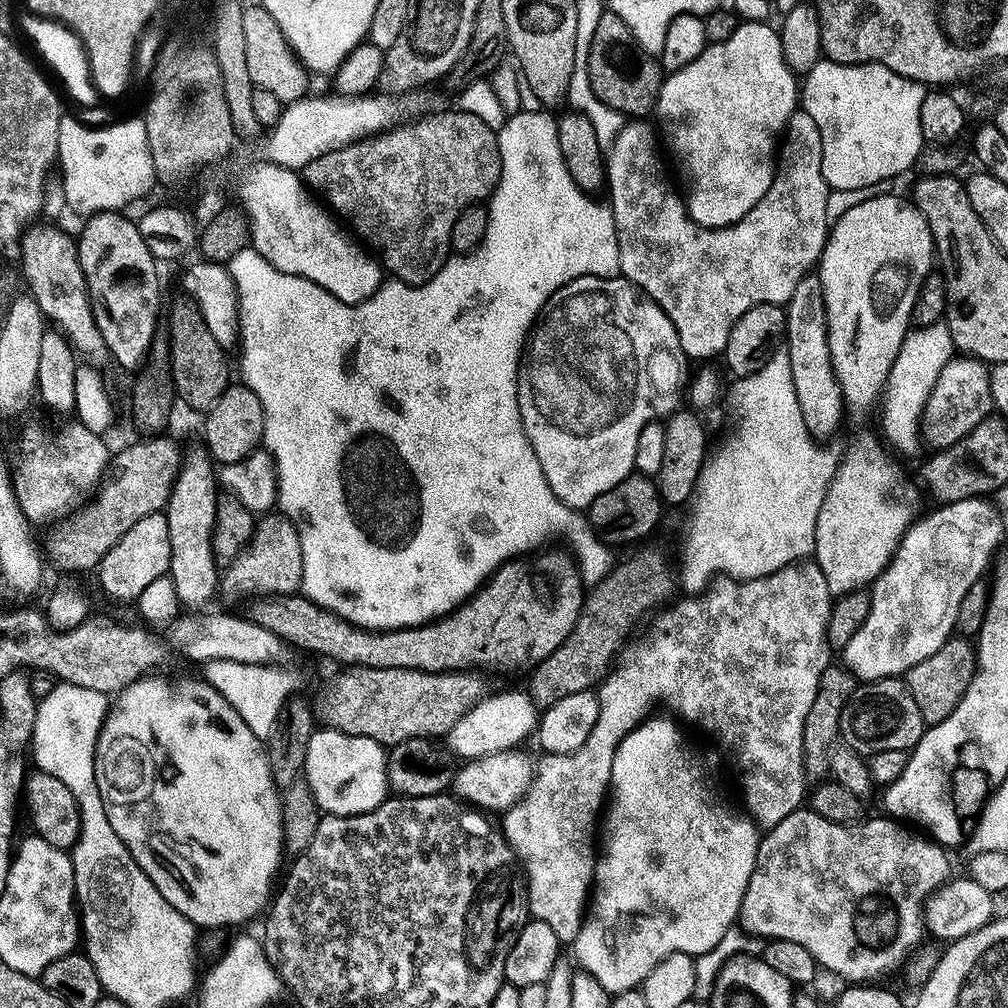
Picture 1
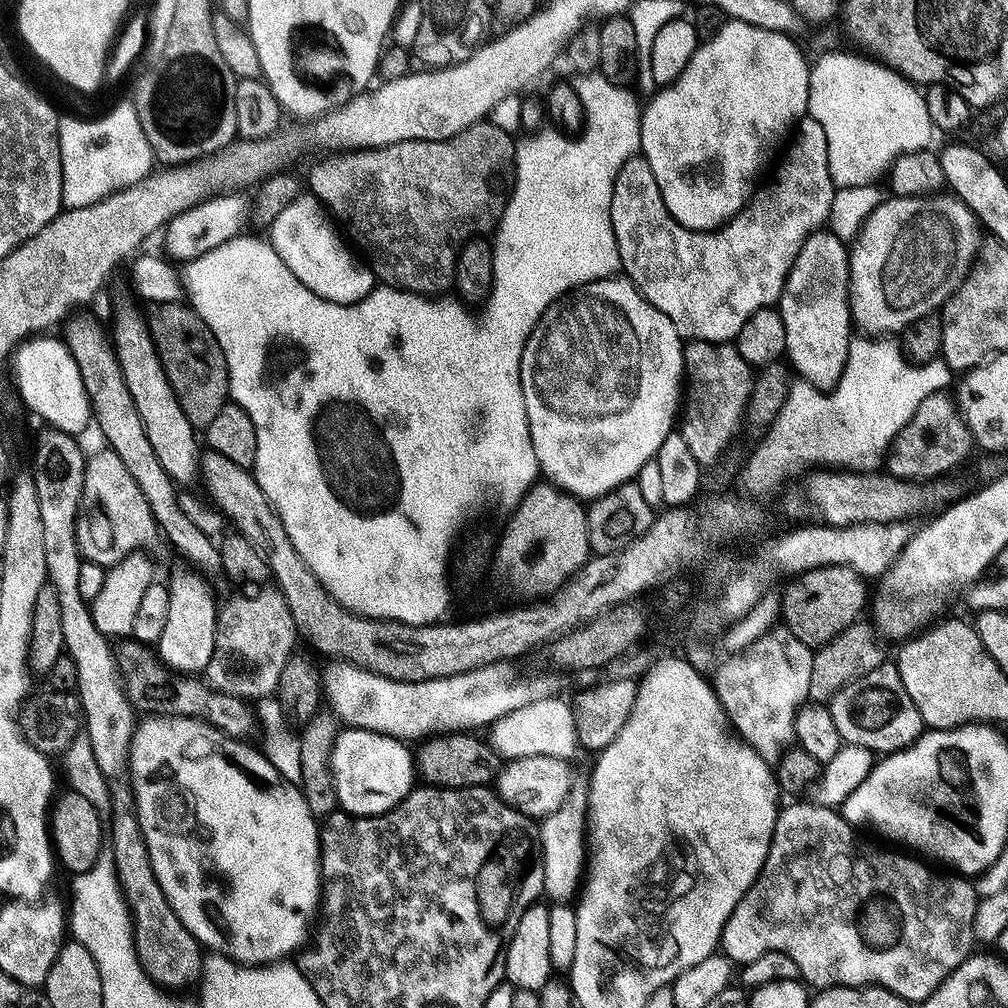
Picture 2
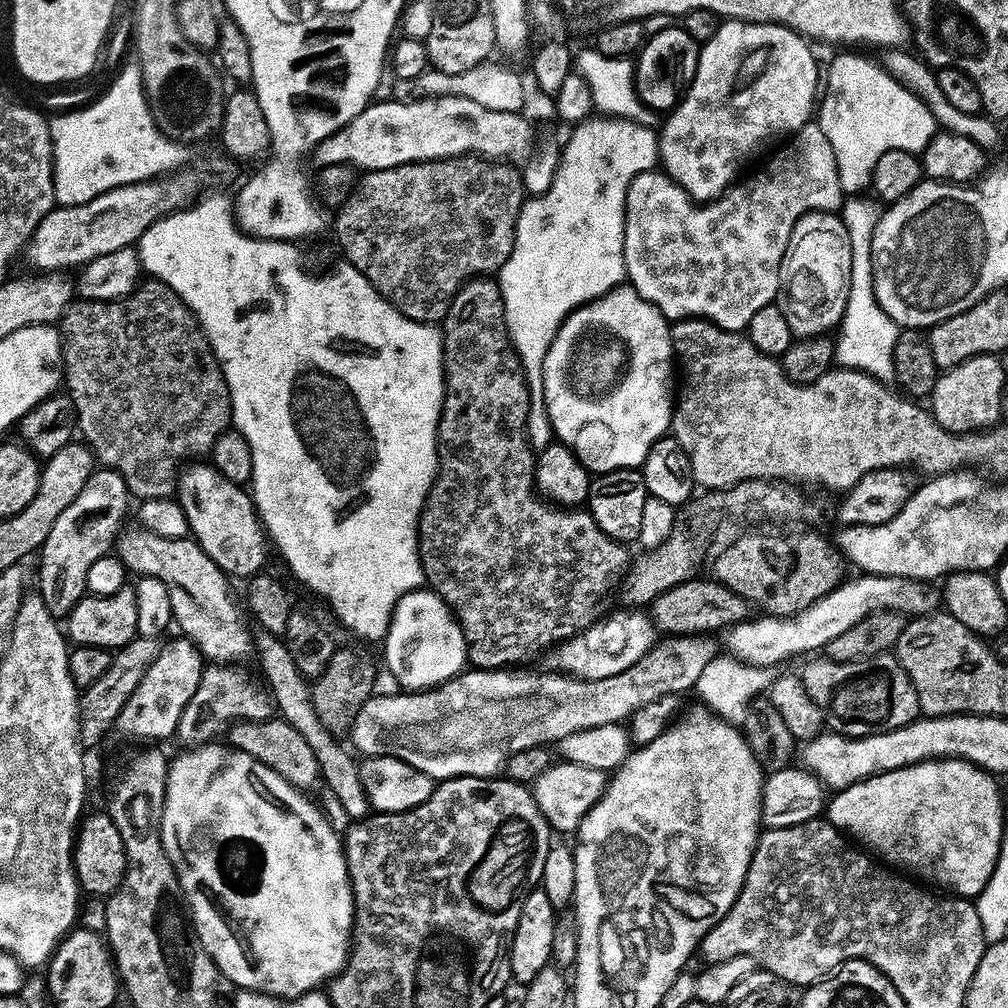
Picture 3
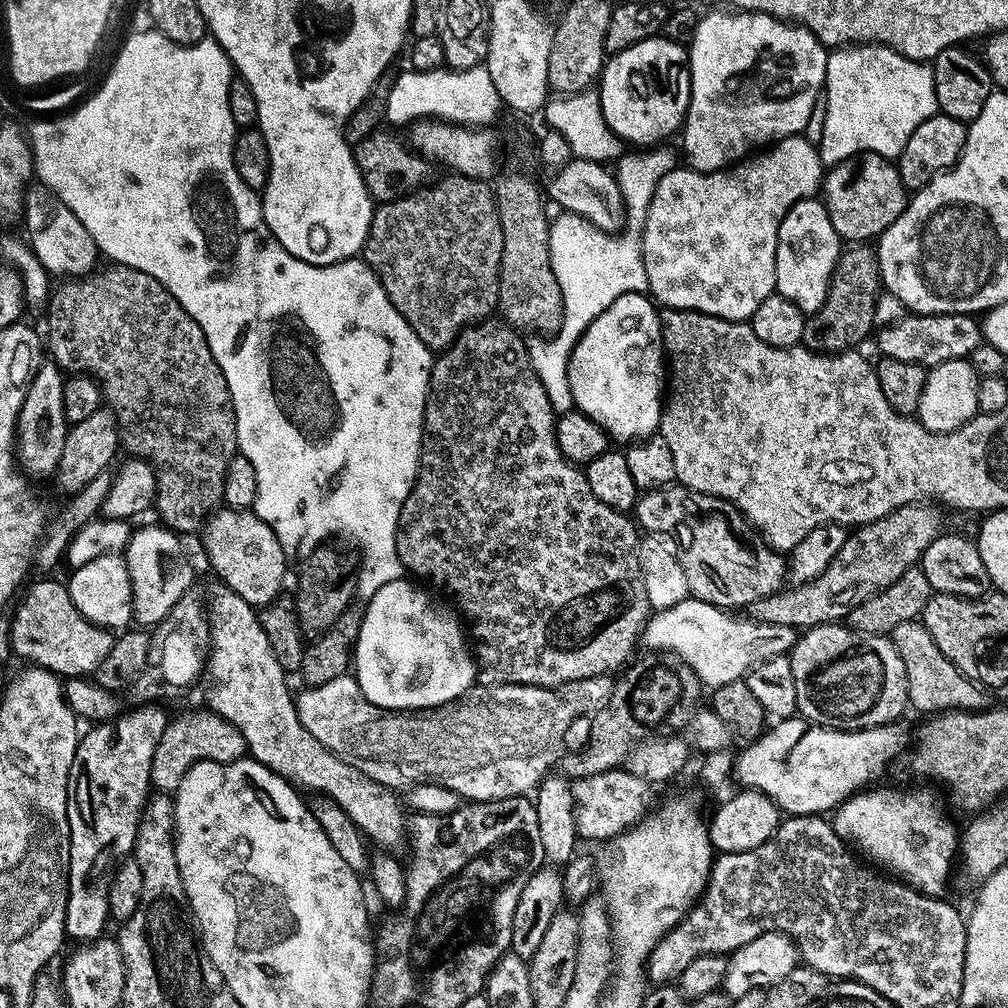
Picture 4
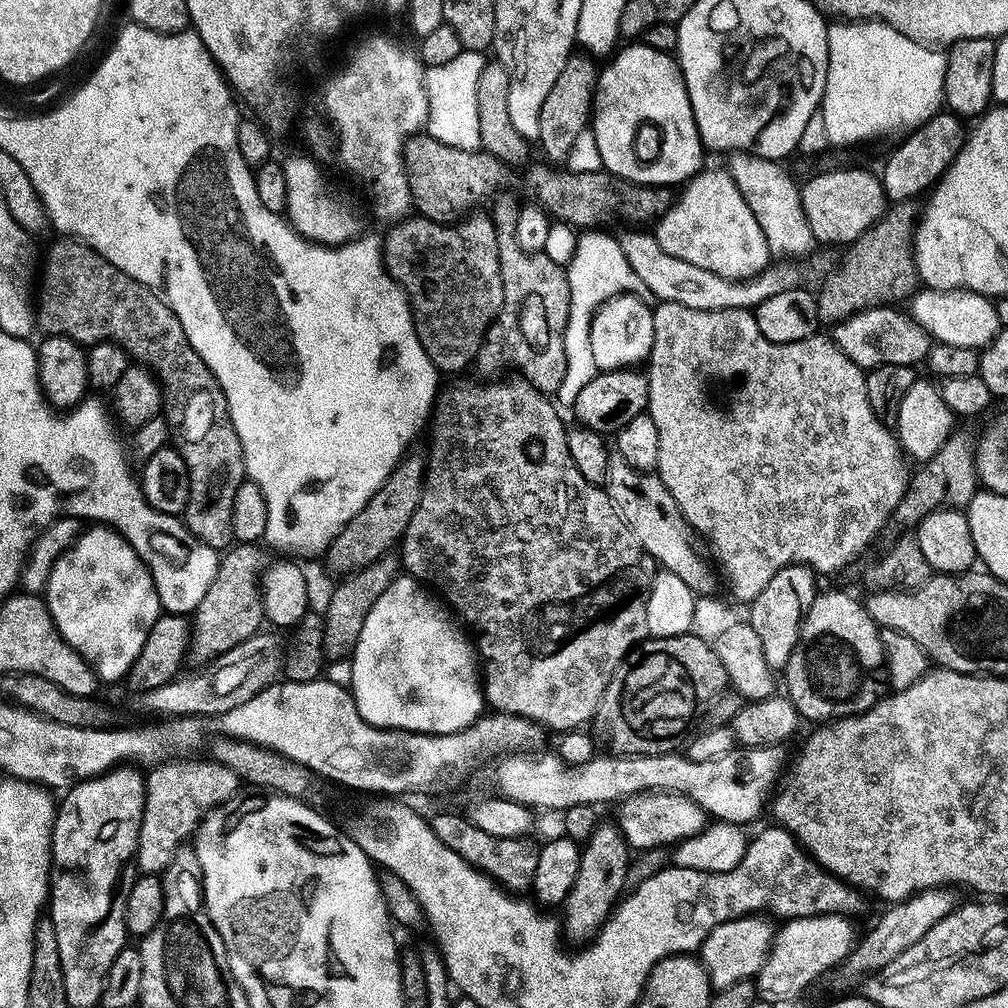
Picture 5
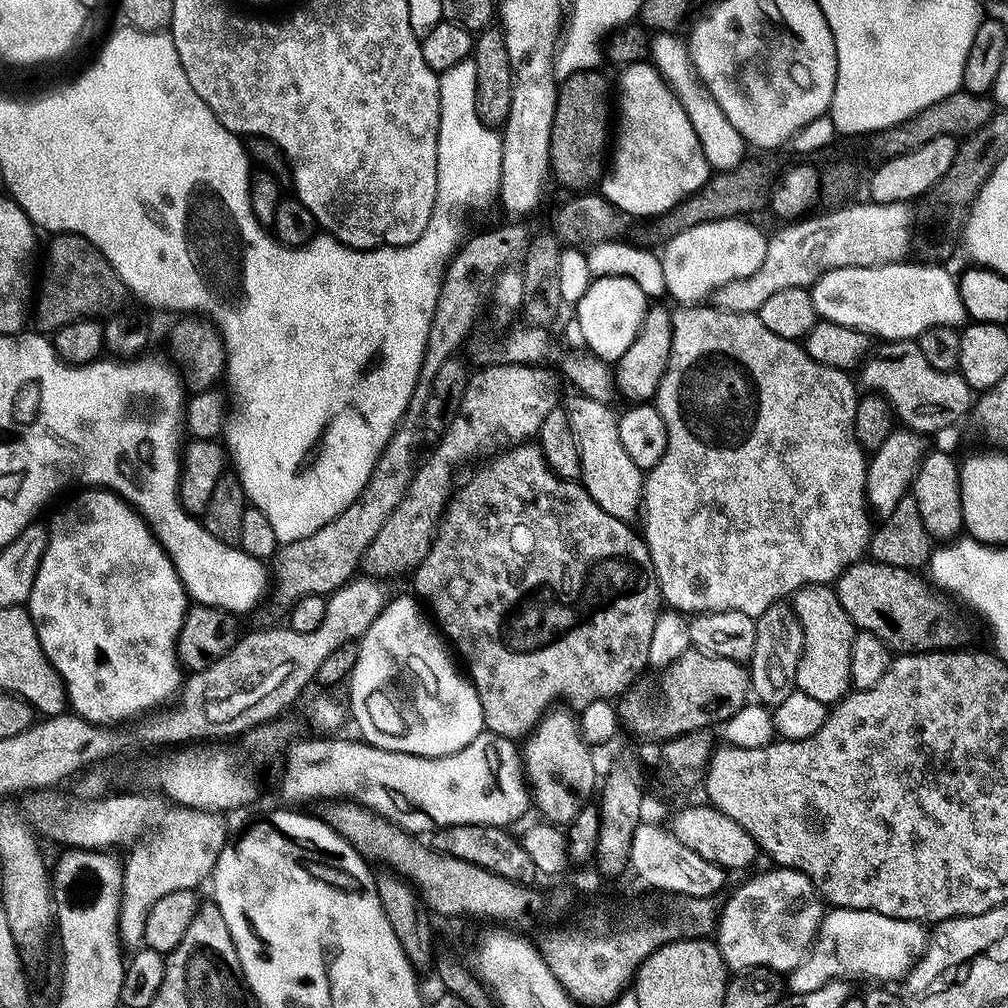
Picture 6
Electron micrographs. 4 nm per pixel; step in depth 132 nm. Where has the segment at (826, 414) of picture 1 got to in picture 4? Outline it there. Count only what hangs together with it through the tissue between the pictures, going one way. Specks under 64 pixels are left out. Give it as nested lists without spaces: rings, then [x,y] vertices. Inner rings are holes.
[[[820,198],[799,200],[784,215],[778,230],[776,292],[794,302],[801,312],[816,312],[826,302],[841,257],[842,241],[834,230],[827,203]]]

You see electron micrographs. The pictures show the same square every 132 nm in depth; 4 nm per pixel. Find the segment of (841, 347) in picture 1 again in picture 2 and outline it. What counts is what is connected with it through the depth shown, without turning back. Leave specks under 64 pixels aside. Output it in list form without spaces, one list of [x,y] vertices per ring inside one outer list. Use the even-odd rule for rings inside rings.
[[[933,194],[931,196],[892,196],[882,202],[866,218],[864,225],[860,228],[860,233],[856,239],[851,241],[850,255],[848,257],[848,306],[852,311],[852,322],[861,333],[872,338],[884,338],[889,334],[898,334],[907,324],[914,322],[918,318],[935,313],[943,305],[944,301],[959,288],[965,277],[968,276],[969,269],[972,268],[972,261],[976,258],[976,253],[980,251],[982,243],[982,225],[977,220],[976,215],[969,211],[968,207],[951,194]]]

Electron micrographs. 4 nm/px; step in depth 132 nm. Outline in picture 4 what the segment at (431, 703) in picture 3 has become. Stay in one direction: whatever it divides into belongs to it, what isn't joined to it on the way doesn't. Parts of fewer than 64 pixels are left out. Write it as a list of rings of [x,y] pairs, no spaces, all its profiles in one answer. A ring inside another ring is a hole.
[[[352,674],[308,687],[312,688],[295,697],[300,724],[311,736],[318,738],[326,750],[342,758],[342,762],[392,790],[412,783],[441,784],[470,802],[494,801],[505,796],[531,793],[539,785],[541,773],[520,771],[542,763],[544,756],[550,755],[556,744],[563,742],[576,716],[582,715],[588,708],[587,702],[578,693],[568,692],[572,690],[542,688],[534,684],[478,684],[469,688],[460,699],[441,707],[406,712],[374,706],[364,697]]]

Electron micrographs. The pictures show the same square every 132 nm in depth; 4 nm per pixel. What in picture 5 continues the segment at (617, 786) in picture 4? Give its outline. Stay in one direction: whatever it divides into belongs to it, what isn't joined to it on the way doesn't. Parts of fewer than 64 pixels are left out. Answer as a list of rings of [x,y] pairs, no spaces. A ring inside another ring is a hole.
[[[639,792],[628,796],[619,805],[615,823],[624,834],[629,849],[656,848],[659,844],[675,846],[706,826],[706,814],[690,798],[677,792]]]

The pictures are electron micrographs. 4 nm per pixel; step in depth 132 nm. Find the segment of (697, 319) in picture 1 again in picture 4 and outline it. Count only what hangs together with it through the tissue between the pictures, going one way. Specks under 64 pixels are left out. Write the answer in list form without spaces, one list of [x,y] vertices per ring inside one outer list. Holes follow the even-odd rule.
[[[801,134],[775,141],[767,150],[761,151],[727,170],[696,172],[687,166],[677,166],[660,179],[652,199],[646,205],[648,213],[644,216],[644,232],[642,231],[640,236],[640,255],[644,257],[644,269],[648,279],[647,291],[657,305],[663,306],[665,304],[663,307],[668,310],[685,308],[688,312],[705,312],[723,320],[751,321],[754,310],[758,310],[758,306],[767,296],[776,292],[776,247],[778,246],[778,230],[782,218],[799,200],[815,197],[819,193],[816,191],[819,188],[821,191],[826,180],[826,165],[820,155],[820,149],[813,141],[811,144],[806,137],[807,135]]]

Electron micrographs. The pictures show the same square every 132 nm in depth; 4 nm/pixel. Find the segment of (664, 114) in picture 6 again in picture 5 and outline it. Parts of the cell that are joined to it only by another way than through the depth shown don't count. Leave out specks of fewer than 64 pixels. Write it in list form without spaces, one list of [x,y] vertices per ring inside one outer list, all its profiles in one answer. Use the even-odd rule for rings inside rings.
[[[643,42],[629,44],[632,44],[629,48],[620,48],[608,60],[613,59],[604,69],[599,69],[595,85],[590,129],[597,139],[603,169],[636,184],[683,185],[701,171],[703,164],[700,163],[706,155],[705,146],[698,134],[698,126],[694,122],[694,110],[690,106],[684,76],[680,72],[679,63],[669,53],[654,50]]]

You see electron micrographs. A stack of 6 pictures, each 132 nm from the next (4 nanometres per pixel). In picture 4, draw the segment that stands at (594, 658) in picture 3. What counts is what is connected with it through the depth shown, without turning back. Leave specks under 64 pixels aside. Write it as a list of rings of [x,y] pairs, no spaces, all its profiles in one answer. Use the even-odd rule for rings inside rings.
[[[687,597],[678,605],[657,611],[651,617],[648,624],[649,630],[651,628],[653,632],[651,647],[656,650],[667,649],[669,644],[666,635],[676,627],[671,647],[681,653],[692,652],[690,663],[696,670],[701,687],[713,692],[729,682],[743,679],[756,664],[774,656],[791,653],[799,640],[799,629],[792,626],[764,624],[736,616],[739,615],[714,607],[712,603]]]

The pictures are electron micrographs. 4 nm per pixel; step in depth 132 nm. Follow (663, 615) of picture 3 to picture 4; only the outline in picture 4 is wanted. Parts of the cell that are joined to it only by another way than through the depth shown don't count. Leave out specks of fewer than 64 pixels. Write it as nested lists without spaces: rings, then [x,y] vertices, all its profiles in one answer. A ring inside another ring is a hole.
[[[936,502],[903,504],[874,522],[859,525],[855,529],[856,536],[849,540],[847,537],[841,543],[838,554],[834,554],[830,566],[826,566],[821,576],[805,584],[785,587],[766,598],[758,598],[758,602],[747,608],[747,615],[760,623],[781,624],[799,630],[819,624],[835,625],[835,620],[850,615],[852,611],[855,613],[869,600],[883,594],[891,584],[896,584],[906,570],[919,565],[926,546],[945,531],[943,510]]]

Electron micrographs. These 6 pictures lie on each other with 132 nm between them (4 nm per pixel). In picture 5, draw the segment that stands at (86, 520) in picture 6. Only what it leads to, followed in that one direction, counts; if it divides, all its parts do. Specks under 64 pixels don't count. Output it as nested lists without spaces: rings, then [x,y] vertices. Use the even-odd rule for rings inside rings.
[[[85,531],[64,551],[62,558],[54,562],[42,596],[64,641],[95,670],[97,677],[101,681],[123,681],[134,666],[146,642],[146,634],[158,615],[156,587],[150,570],[142,558],[138,558],[134,546],[116,532],[100,531],[104,532]]]

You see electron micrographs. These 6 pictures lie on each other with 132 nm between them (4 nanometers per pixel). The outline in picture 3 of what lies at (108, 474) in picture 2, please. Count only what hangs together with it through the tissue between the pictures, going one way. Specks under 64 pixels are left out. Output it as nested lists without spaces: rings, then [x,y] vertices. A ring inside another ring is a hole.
[[[140,526],[121,531],[114,545],[121,563],[129,573],[136,572],[137,577],[153,576],[167,586],[170,594],[170,610],[173,621],[178,625],[185,637],[196,645],[200,655],[212,662],[240,662],[244,655],[253,651],[253,633],[244,625],[240,617],[240,608],[228,589],[229,577],[222,571],[191,538],[178,539],[162,537],[156,533],[145,531]]]

